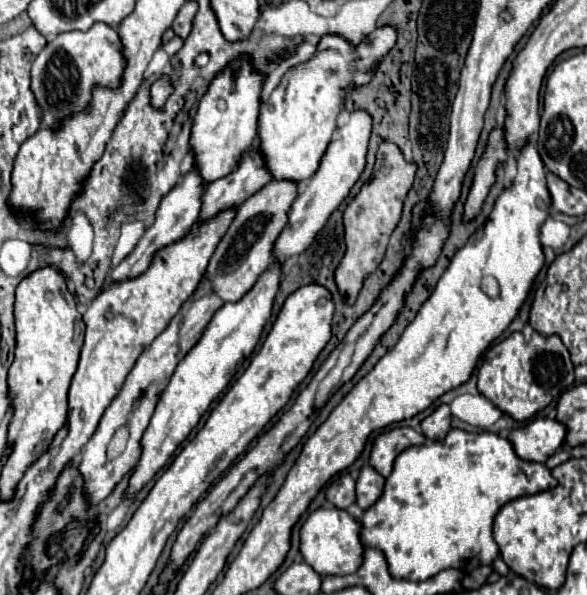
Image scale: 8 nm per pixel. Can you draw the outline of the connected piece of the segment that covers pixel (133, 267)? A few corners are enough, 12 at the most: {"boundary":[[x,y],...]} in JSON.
{"boundary":[[195,173],[159,203],[135,249],[111,269],[121,283],[195,225],[205,183]]}

